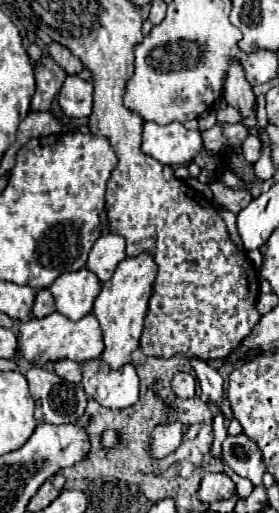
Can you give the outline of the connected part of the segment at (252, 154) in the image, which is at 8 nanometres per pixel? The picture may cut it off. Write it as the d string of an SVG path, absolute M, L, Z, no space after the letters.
M249 135L243 143L243 157L249 161L249 163L255 163L259 159L259 151L261 151L261 143L255 135Z

